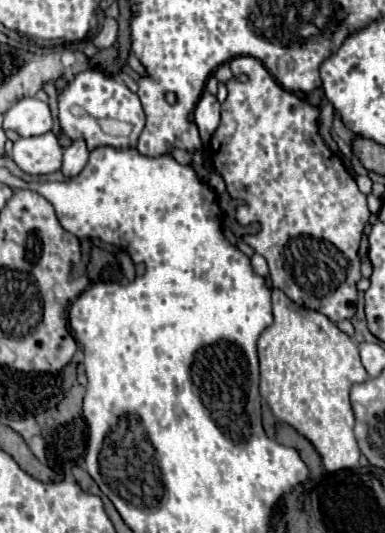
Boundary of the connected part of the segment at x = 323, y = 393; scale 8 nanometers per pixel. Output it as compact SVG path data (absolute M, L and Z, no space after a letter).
M272 289L274 323L262 331L258 339L258 361L260 361L260 395L270 405L272 413L292 425L300 435L312 441L322 455L322 463L328 471L352 469L358 465L360 449L354 437L354 415L348 399L348 391L354 383L366 381L368 373L358 357L358 343L354 343L344 331L340 331L320 311L306 309L288 299L280 289Z

